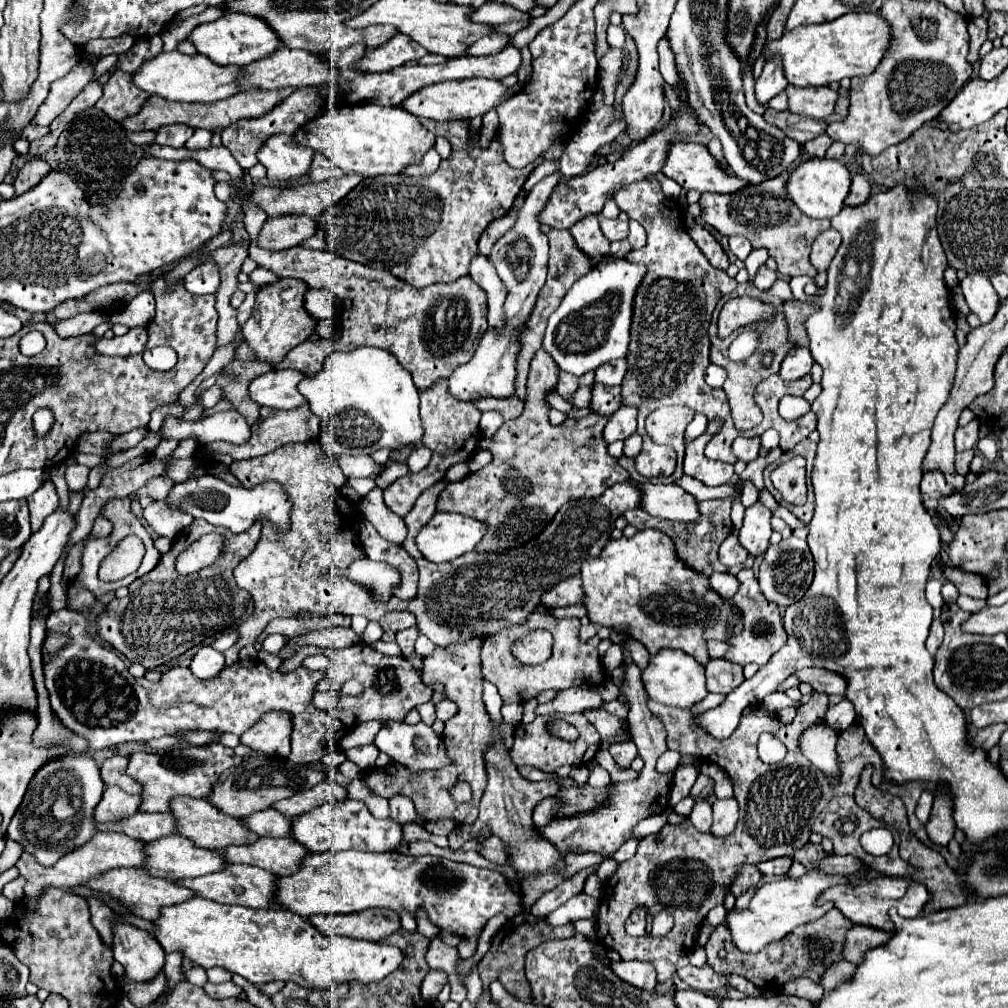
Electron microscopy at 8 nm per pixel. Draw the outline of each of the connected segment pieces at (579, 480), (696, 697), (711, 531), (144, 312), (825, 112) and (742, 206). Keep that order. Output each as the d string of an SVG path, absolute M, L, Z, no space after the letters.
M539 348L537 354L531 360L531 370L529 370L529 382L527 382L527 402L525 410L519 418L505 422L499 432L493 438L485 438L481 446L491 448L493 452L493 462L481 468L479 472L473 472L465 476L459 482L447 484L447 488L441 492L437 500L437 510L445 512L459 512L465 516L471 516L487 526L487 532L483 536L481 552L507 552L511 548L519 548L521 544L533 540L537 534L545 530L545 526L553 520L557 510L569 502L569 500L579 500L579 498L593 498L601 496L607 488L611 488L617 482L627 482L629 472L619 466L619 462L607 454L607 442L601 440L601 428L605 428L605 416L599 416L591 412L589 416L581 420L569 420L559 426L549 424L549 404L545 396L555 390L559 376L557 364L553 364L553 358Z
M663 648L661 654L649 658L649 664L643 670L641 678L643 678L643 686L649 694L649 698L655 702L667 704L667 706L691 708L693 704L697 704L699 700L703 700L707 696L705 668L701 664L697 664L697 660L693 660L693 656L689 656L685 652Z
M723 498L723 500L705 500L699 502L699 518L695 522L673 522L673 520L657 520L655 516L649 516L647 512L641 512L639 508L635 510L627 510L623 516L627 518L627 522L631 526L635 526L637 530L643 528L655 528L661 530L663 534L667 534L677 550L679 560L689 566L695 572L701 572L705 576L711 576L713 572L727 572L727 568L719 562L717 558L717 550L721 546L721 542L725 540L725 536L729 536L729 532L733 530L733 522L731 522L731 504L733 498Z
M143 292L133 298L121 312L115 312L109 318L109 324L126 325L129 329L147 326L155 316L155 298L151 292Z
M791 84L785 88L789 96L789 110L795 114L803 114L809 118L825 120L833 114L835 102L839 94L829 86L821 88L793 88Z
M791 170L769 178L761 184L747 184L743 190L733 194L701 194L701 218L721 234L743 234L749 238L753 250L765 248L771 258L775 258L781 276L815 276L817 270L809 262L811 244L819 232L827 230L829 220L815 220L805 216L787 194L787 180Z

